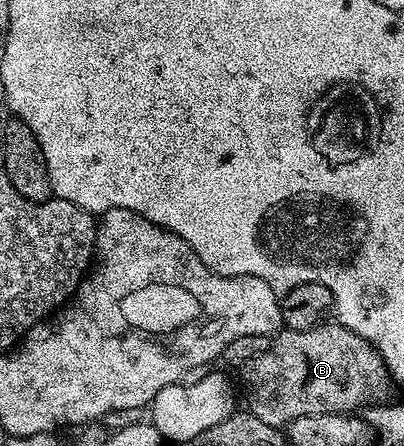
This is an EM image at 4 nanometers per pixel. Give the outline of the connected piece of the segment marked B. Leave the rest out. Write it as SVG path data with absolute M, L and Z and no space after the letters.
M322 324L316 326L313 330L290 330L288 328L282 329L270 341L267 352L263 352L259 356L255 356L255 360L251 360L243 367L243 374L245 374L245 398L249 401L247 410L259 418L259 420L270 422L281 422L285 418L294 415L302 414L311 416L312 414L342 414L346 412L353 412L356 406L361 406L364 402L369 402L377 394L377 389L384 384L387 379L387 371L385 368L385 361L381 359L381 355L377 353L377 347L373 346L366 339L361 339L355 332L345 330L344 327L338 324Z

